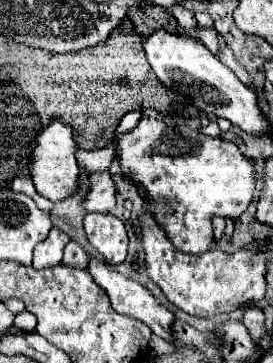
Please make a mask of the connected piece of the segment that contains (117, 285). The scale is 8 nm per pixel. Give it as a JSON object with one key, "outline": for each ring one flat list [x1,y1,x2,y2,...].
{"outline":[[90,258,90,264,88,264,88,272,106,290,106,294,110,296,110,302,114,304,114,310,118,310,120,314,128,314,132,318,138,318,138,320,146,322,156,336,172,342,172,330,170,330,170,326,174,322,174,314,168,308,164,308,142,284,124,278,122,274,118,274,116,270,112,270,108,264,102,264,102,262,92,260,92,258]]}

